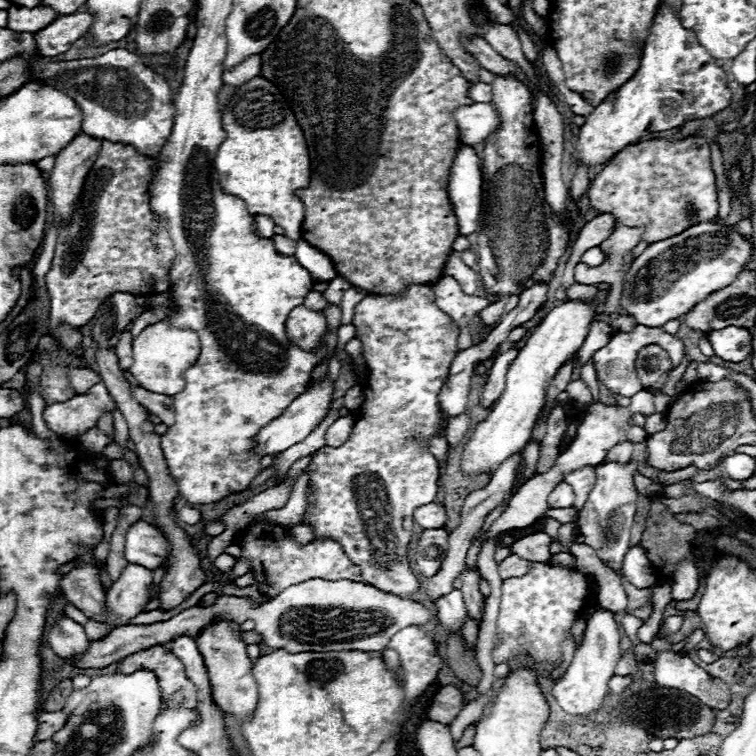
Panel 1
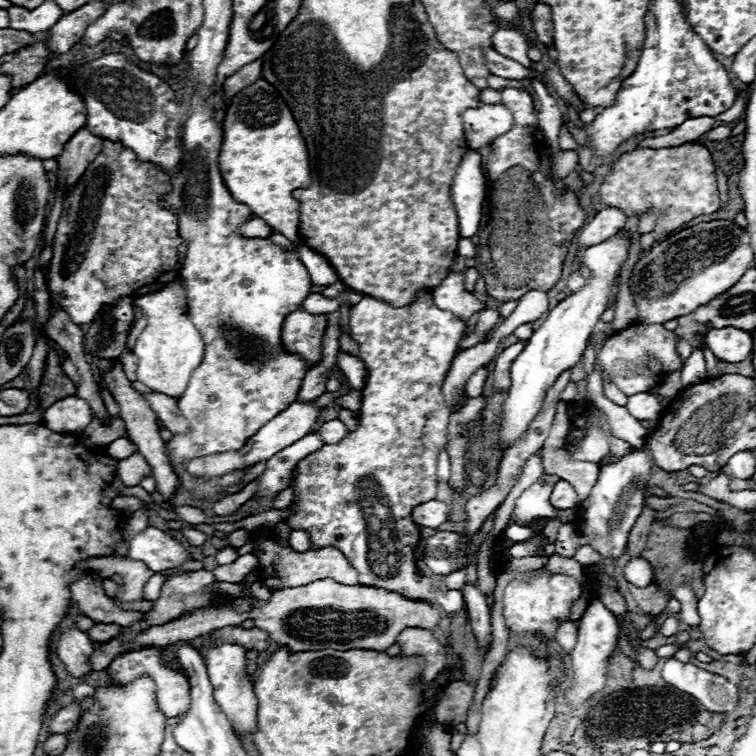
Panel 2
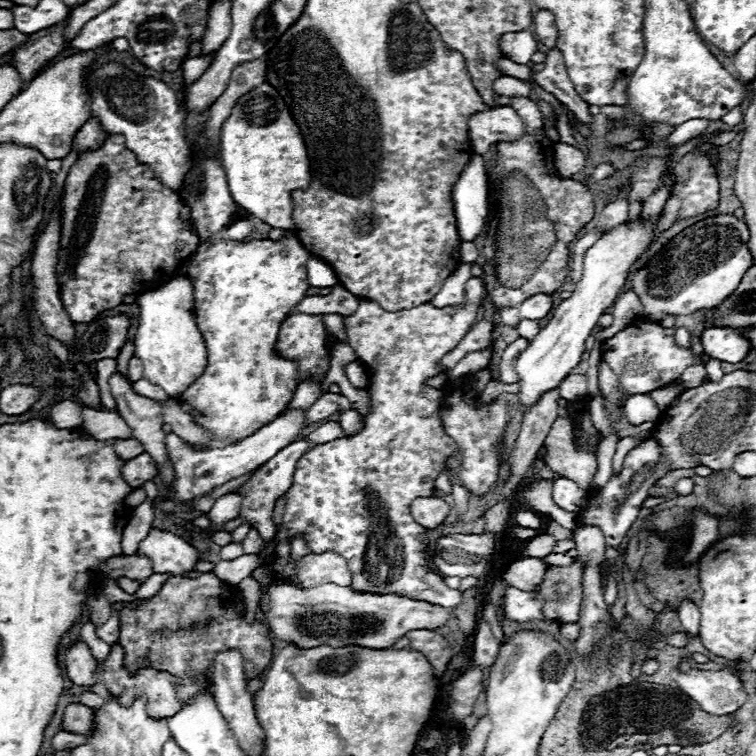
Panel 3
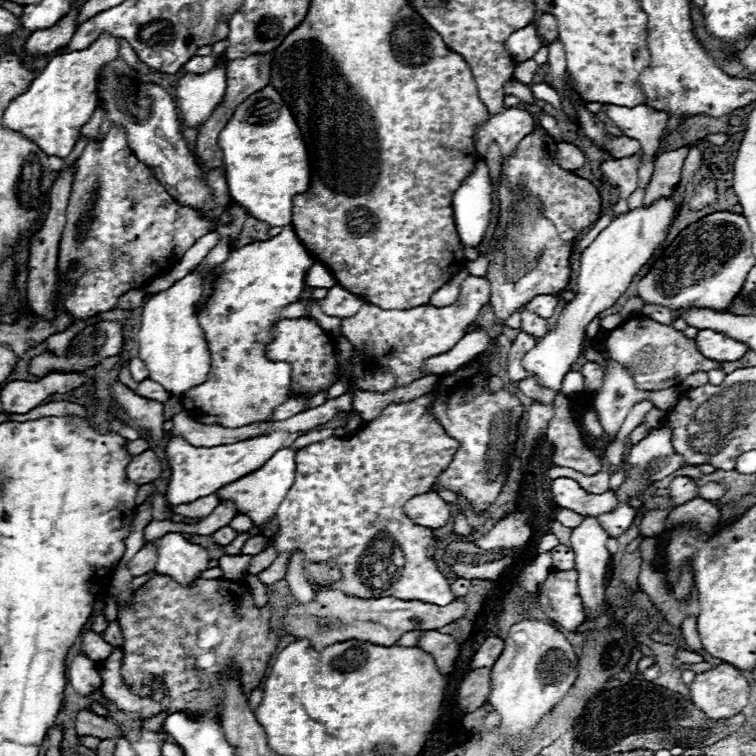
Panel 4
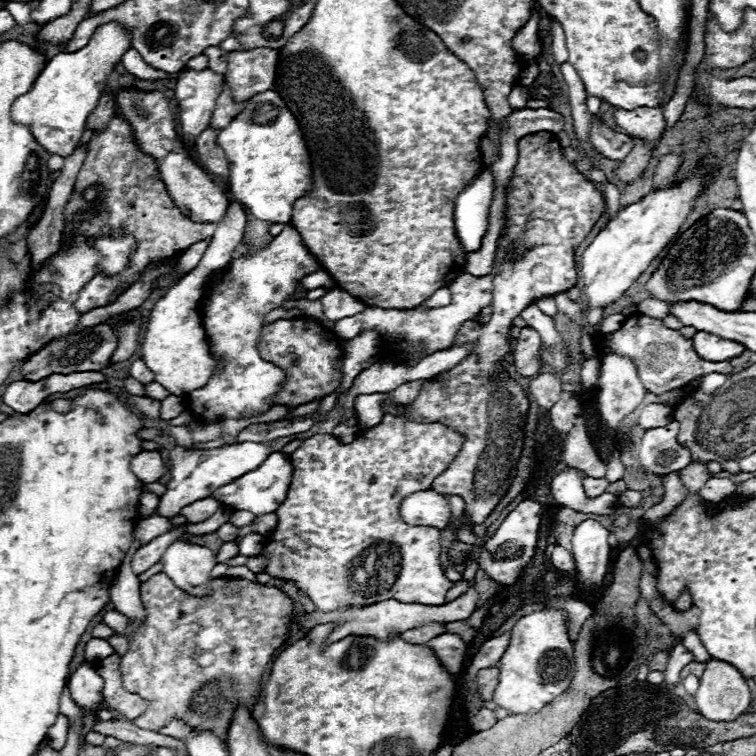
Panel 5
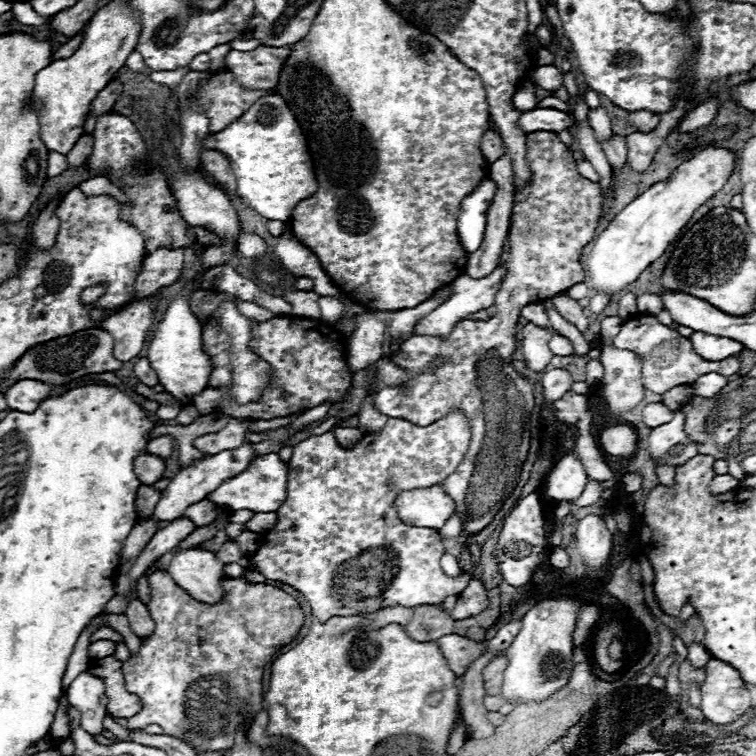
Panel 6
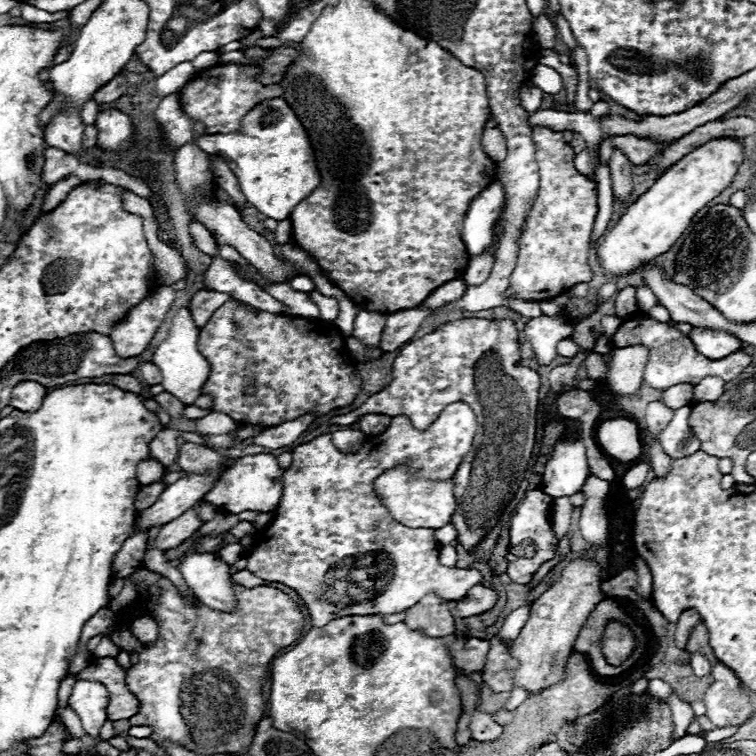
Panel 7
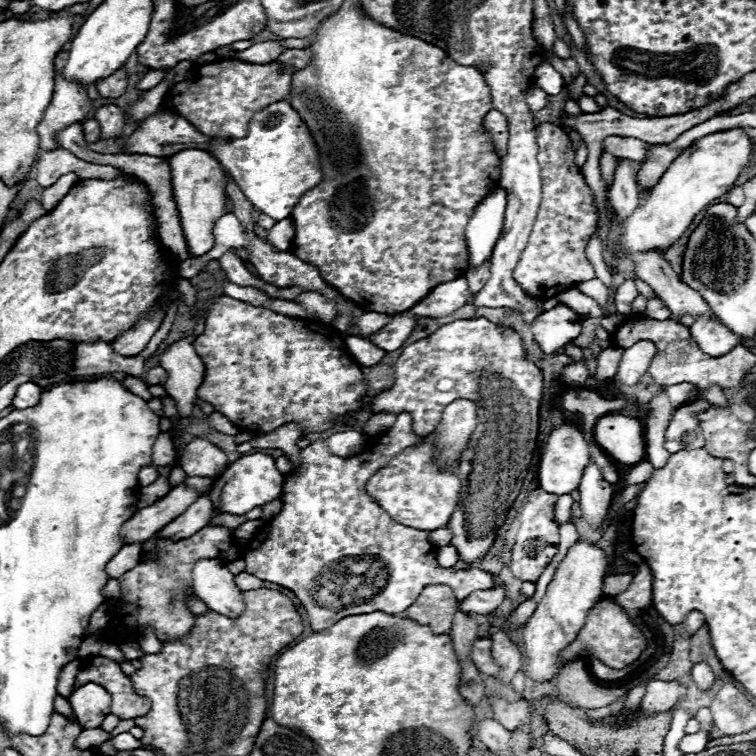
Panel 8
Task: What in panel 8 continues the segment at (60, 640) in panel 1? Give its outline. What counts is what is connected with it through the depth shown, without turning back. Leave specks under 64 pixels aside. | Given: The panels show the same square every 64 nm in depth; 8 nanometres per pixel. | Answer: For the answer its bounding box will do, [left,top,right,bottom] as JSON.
[68,682,112,730]

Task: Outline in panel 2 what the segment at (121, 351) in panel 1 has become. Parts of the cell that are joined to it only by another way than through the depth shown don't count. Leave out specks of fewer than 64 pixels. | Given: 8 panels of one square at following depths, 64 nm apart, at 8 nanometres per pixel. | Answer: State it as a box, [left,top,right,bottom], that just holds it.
[120,350,138,382]

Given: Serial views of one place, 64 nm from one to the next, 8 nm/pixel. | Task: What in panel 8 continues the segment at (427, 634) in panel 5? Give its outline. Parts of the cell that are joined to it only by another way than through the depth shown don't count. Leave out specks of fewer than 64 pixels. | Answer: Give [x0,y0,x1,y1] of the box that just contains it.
[404,586,460,634]

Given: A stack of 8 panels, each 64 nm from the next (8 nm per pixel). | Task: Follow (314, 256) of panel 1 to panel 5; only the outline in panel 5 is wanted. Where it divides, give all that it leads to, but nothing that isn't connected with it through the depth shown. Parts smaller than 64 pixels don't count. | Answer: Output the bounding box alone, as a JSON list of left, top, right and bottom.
[300,268,336,290]

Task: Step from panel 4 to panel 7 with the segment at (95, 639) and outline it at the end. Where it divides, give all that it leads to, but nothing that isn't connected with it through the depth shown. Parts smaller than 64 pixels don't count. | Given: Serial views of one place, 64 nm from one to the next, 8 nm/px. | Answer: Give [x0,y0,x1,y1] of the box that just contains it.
[92,638,120,658]

